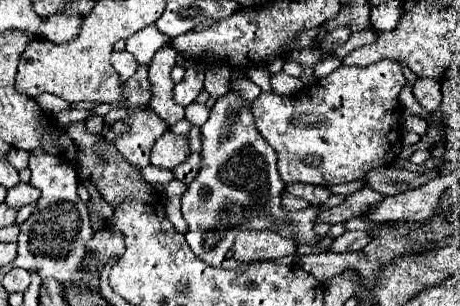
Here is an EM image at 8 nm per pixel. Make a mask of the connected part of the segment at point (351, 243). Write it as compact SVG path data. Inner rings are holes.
M345 231L343 235L335 237L329 251L333 253L347 253L347 251L361 251L371 241L367 231Z

